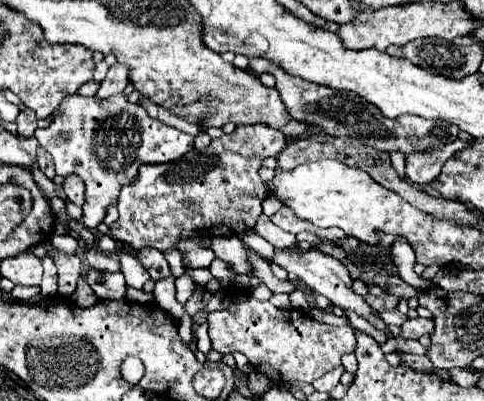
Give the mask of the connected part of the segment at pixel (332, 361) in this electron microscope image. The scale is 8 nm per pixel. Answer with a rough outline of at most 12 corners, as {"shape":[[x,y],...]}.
{"shape":[[233,292],[209,314],[221,354],[273,384],[315,382],[355,350],[349,326]]}

